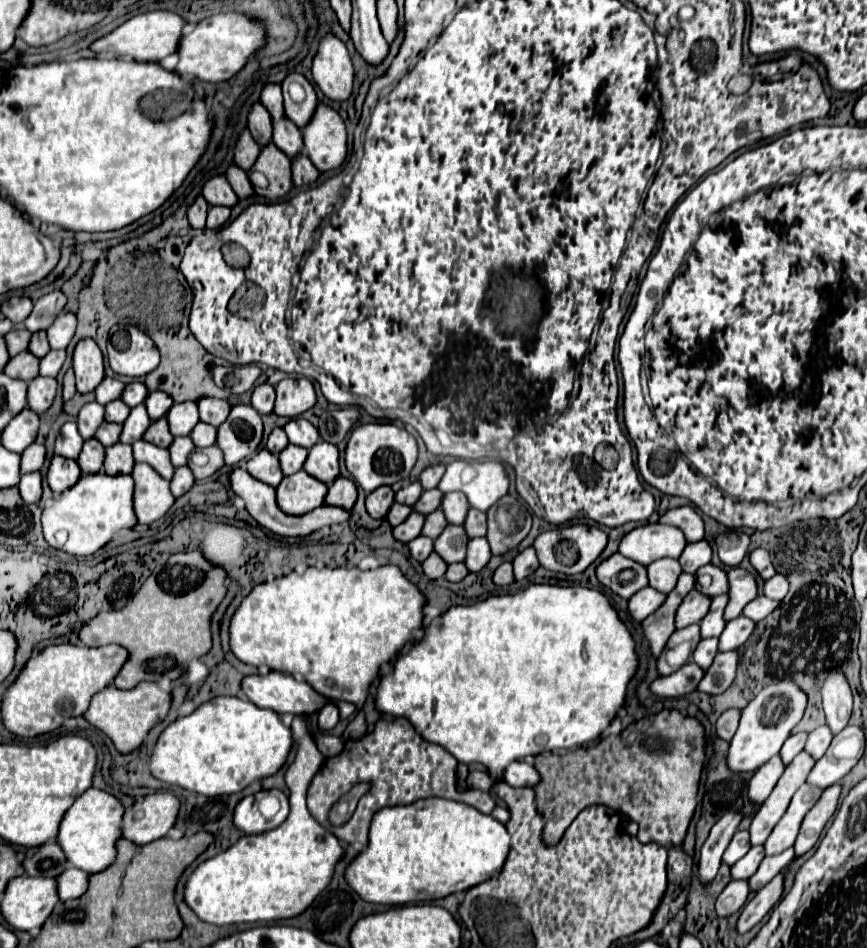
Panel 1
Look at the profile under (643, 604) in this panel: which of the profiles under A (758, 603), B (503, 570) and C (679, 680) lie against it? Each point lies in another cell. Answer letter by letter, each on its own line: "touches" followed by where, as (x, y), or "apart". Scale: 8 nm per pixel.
A: apart
B: apart
C: apart

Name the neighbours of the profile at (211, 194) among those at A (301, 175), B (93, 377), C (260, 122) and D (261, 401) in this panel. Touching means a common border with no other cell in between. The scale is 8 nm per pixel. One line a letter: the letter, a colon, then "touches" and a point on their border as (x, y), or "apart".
A: apart
B: apart
C: apart
D: apart

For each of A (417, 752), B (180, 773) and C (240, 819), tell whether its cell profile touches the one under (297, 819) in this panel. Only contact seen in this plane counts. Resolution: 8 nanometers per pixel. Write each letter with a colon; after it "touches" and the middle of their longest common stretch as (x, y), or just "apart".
A: touches (315, 818)
B: touches (291, 737)
C: touches (274, 827)

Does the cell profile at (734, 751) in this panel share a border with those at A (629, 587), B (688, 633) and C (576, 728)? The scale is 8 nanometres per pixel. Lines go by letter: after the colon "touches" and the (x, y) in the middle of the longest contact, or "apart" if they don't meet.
A: apart
B: apart
C: apart

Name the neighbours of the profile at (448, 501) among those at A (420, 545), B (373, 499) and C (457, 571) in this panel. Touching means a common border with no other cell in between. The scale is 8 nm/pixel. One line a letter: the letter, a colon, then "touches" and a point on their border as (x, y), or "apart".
A: apart
B: apart
C: apart

